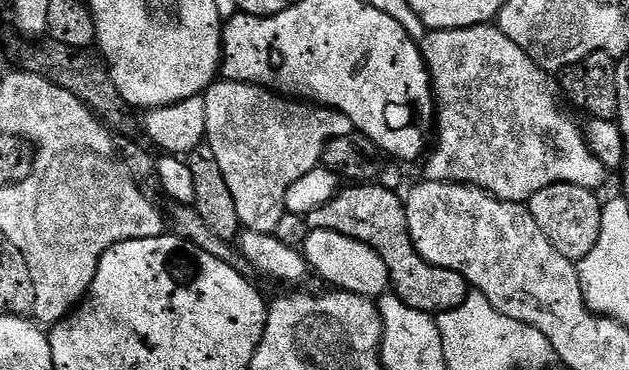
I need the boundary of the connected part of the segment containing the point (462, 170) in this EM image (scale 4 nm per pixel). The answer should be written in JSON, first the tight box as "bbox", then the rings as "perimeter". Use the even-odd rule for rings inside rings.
{"bbox":[419,24,607,203],"perimeter":[[[496,24],[466,29],[434,29],[426,32],[419,44],[429,69],[429,80],[433,83],[437,133],[437,142],[434,145],[432,142],[423,161],[424,180],[473,185],[500,201],[522,203],[530,201],[535,191],[559,183],[600,190],[607,170],[589,150],[582,126],[577,126],[563,110],[557,109],[558,82],[515,43],[511,43]]]}

